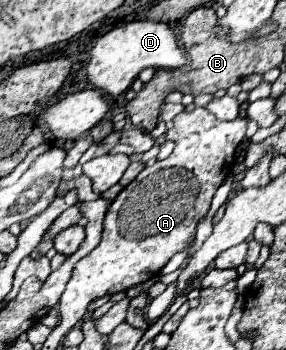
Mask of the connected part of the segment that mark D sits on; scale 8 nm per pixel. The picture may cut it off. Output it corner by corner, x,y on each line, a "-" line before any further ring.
135,20
125,26
113,28
95,42
91,50
91,60
87,64
87,76
93,86
113,96
119,96
131,86
131,82
143,68
159,70
159,68
179,68
183,64
185,54
177,44
177,36
171,26
153,20

